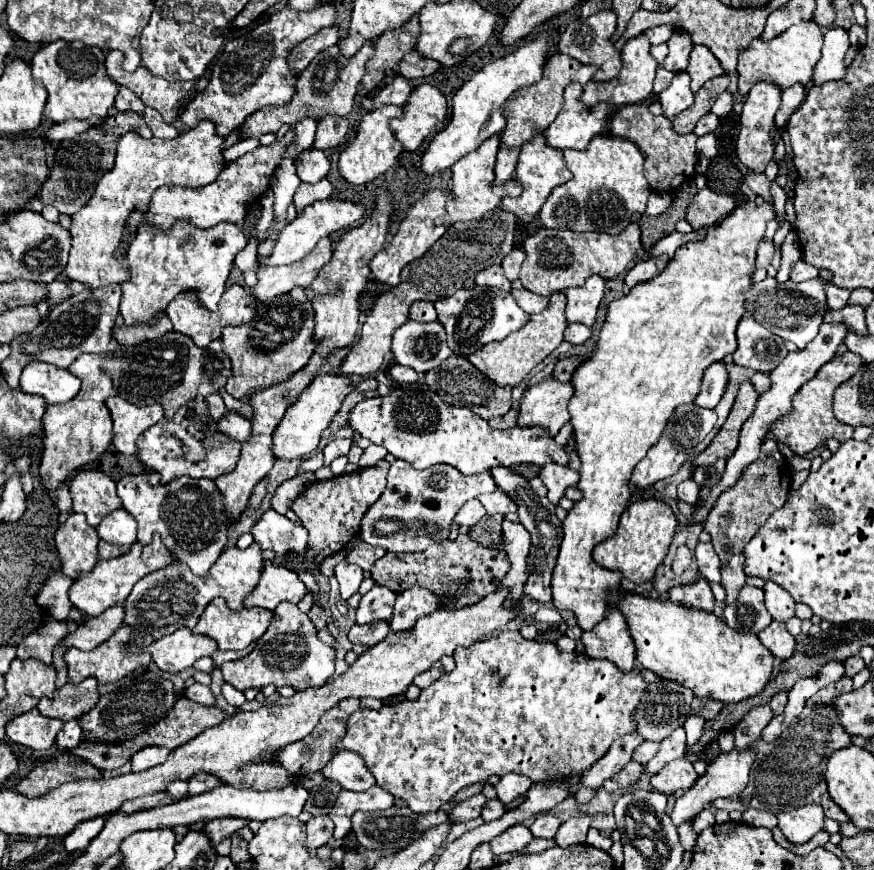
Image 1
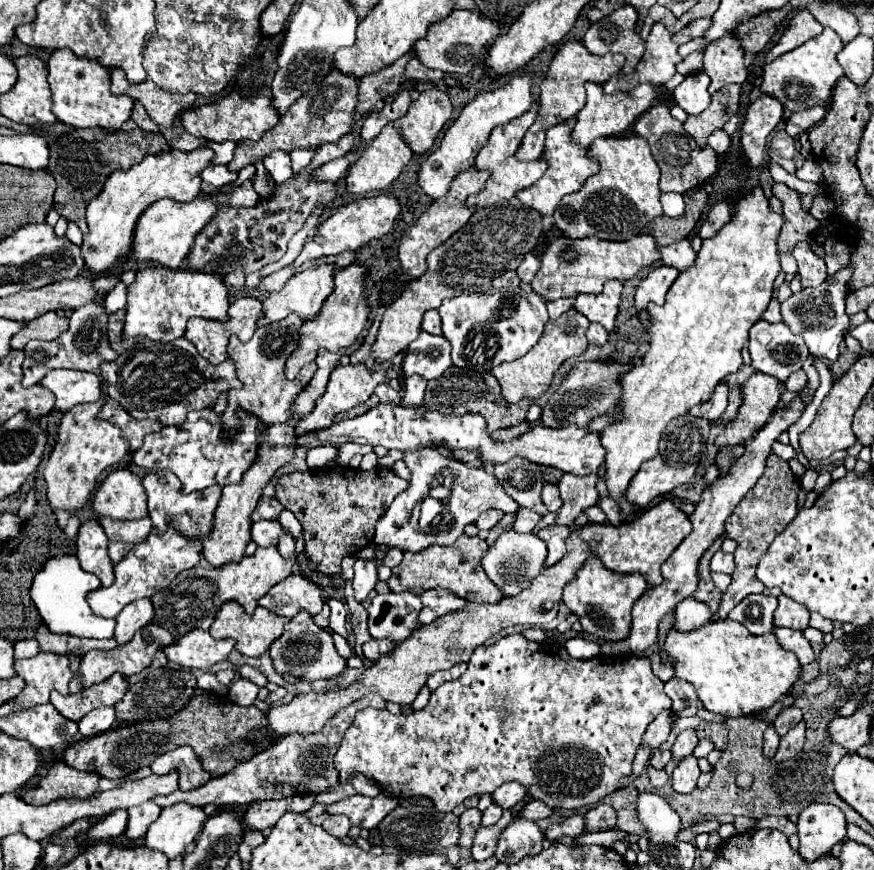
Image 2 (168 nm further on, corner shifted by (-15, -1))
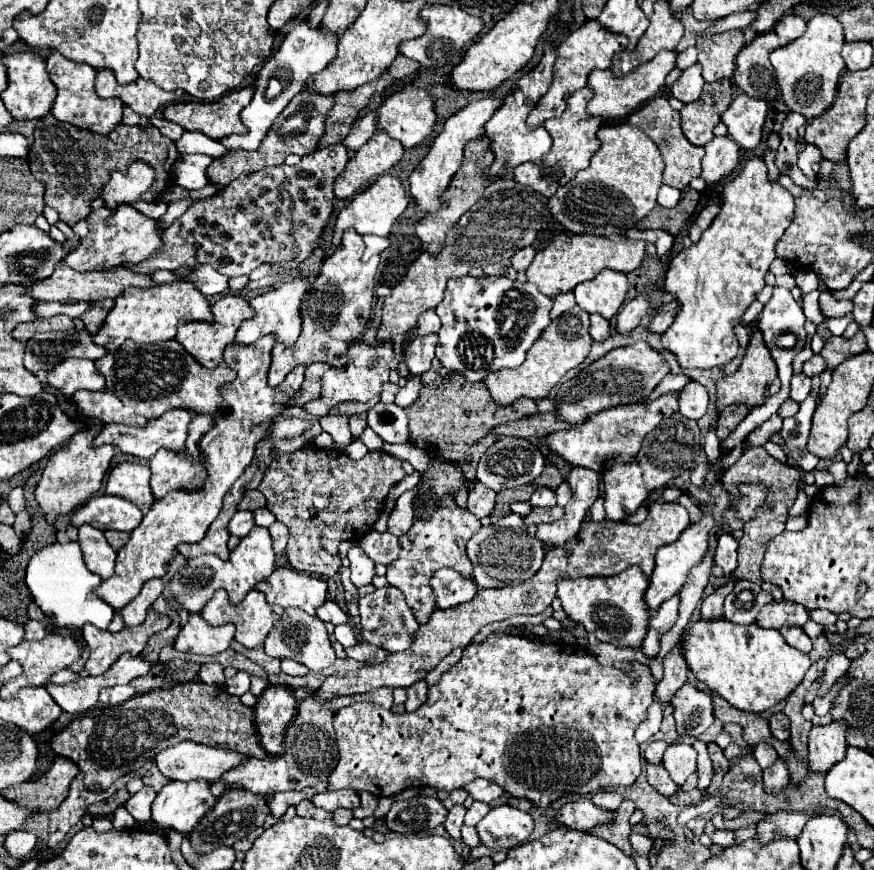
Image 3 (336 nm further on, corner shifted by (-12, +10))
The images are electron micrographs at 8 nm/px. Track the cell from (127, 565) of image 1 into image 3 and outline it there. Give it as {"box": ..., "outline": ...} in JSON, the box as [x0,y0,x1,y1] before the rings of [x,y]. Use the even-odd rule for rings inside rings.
{"box":[94,336,304,610],"outline":[[[264,336],[252,346],[232,346],[232,344],[226,346],[224,362],[232,370],[236,370],[236,380],[222,388],[224,400],[218,412],[214,414],[216,426],[210,432],[206,432],[198,442],[208,478],[204,480],[202,488],[196,492],[184,492],[184,490],[168,492],[168,496],[152,504],[150,512],[130,534],[130,540],[124,544],[124,548],[118,550],[114,574],[94,590],[94,594],[98,594],[98,598],[102,598],[108,606],[116,610],[124,608],[128,602],[134,600],[136,594],[140,594],[142,584],[146,584],[150,578],[162,578],[166,574],[170,562],[178,554],[176,552],[178,544],[196,542],[204,538],[204,532],[208,530],[208,526],[212,524],[212,520],[218,516],[222,508],[222,498],[226,496],[228,488],[252,464],[256,444],[268,434],[272,420],[278,414],[282,414],[288,400],[300,390],[304,382],[304,368],[294,368],[286,376],[282,386],[278,388],[268,386],[272,346],[274,346],[272,336]]]}

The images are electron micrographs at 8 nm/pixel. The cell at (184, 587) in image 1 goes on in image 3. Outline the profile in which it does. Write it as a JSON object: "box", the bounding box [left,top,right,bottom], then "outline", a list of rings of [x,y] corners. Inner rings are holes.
{"box":[170,526,274,612],"outline":[[[254,526],[252,532],[244,538],[240,538],[236,550],[230,552],[229,560],[220,560],[218,556],[200,556],[198,560],[188,562],[172,580],[170,580],[170,588],[174,592],[174,598],[178,600],[178,604],[182,608],[186,608],[188,612],[200,612],[200,608],[212,598],[212,594],[218,588],[224,588],[228,592],[228,596],[232,598],[232,604],[240,604],[244,600],[244,596],[264,578],[270,576],[270,572],[274,570],[274,552],[272,552],[272,538],[268,534],[266,528]]]}

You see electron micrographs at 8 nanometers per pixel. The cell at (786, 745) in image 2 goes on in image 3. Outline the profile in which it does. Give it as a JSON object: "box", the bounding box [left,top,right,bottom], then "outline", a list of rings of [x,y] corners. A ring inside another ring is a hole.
{"box":[762,760,790,794],"outline":[[[778,760],[774,766],[770,766],[768,770],[764,770],[762,772],[762,782],[764,782],[764,792],[780,794],[786,788],[786,784],[790,782],[784,760]]]}

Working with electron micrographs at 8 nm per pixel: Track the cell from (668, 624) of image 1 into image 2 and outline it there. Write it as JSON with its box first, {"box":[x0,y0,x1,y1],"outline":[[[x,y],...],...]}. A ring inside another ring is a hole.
{"box":[663,619,801,717],"outline":[[[731,619],[711,621],[687,633],[671,627],[663,651],[673,661],[675,677],[689,681],[705,709],[723,717],[741,717],[769,709],[781,695],[791,691],[801,675],[799,659],[781,649],[775,633],[755,637]]]}

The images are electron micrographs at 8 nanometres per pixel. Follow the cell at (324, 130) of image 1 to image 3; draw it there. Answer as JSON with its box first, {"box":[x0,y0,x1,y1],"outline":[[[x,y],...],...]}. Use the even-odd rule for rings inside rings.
{"box":[128,144,348,276],"outline":[[[332,144],[310,152],[296,166],[282,164],[242,176],[222,192],[194,202],[164,230],[164,248],[156,256],[128,268],[138,274],[152,274],[154,270],[210,264],[226,276],[248,276],[260,264],[300,270],[302,262],[318,248],[318,240],[334,210],[334,178],[344,170],[346,162],[348,150],[342,144]]]}

